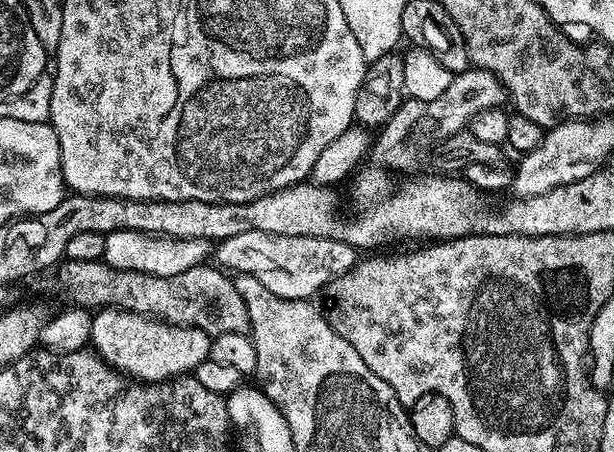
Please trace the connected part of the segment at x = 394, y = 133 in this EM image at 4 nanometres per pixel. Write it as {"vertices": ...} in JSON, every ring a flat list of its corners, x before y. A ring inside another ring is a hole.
{"vertices":[[475,68,464,70,453,77,450,88,446,88,446,92,442,92,442,96,437,96,435,100,414,100,413,98,405,97,404,103,397,108,394,116,390,116,390,120,379,129,380,136,378,134,375,137,370,151,371,161,381,168,389,168,394,172,397,172,396,170,415,171,412,169,419,164,420,157,431,146,432,149,439,147,441,142,446,141,450,136,454,136,454,132,465,129,468,121,478,112,486,112,486,108,501,108,508,101,508,90,502,80,498,76,494,76,494,72]]}

